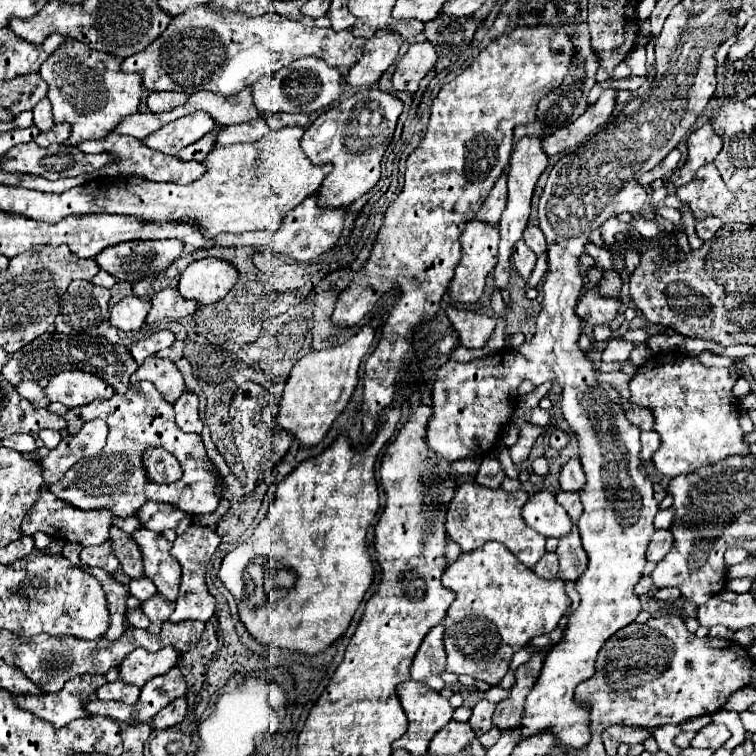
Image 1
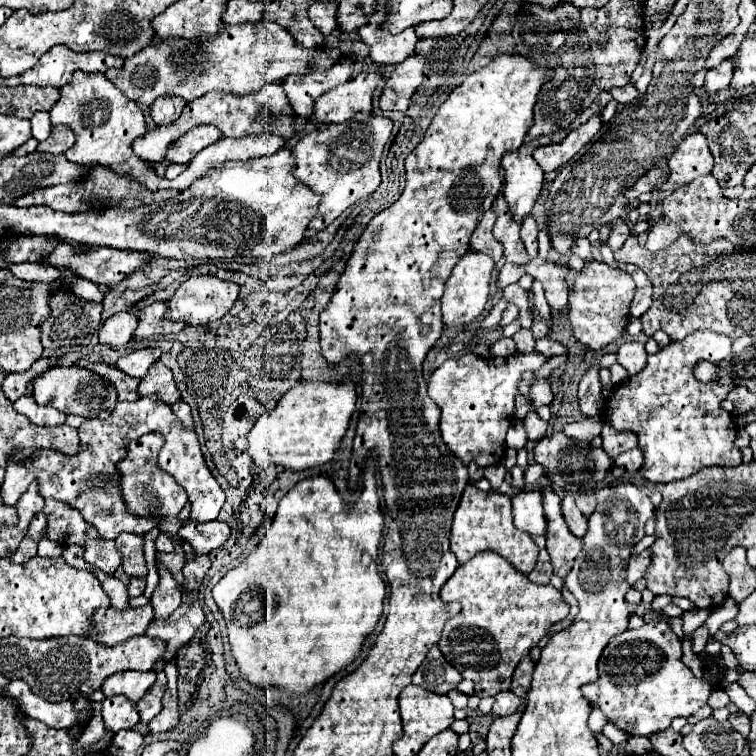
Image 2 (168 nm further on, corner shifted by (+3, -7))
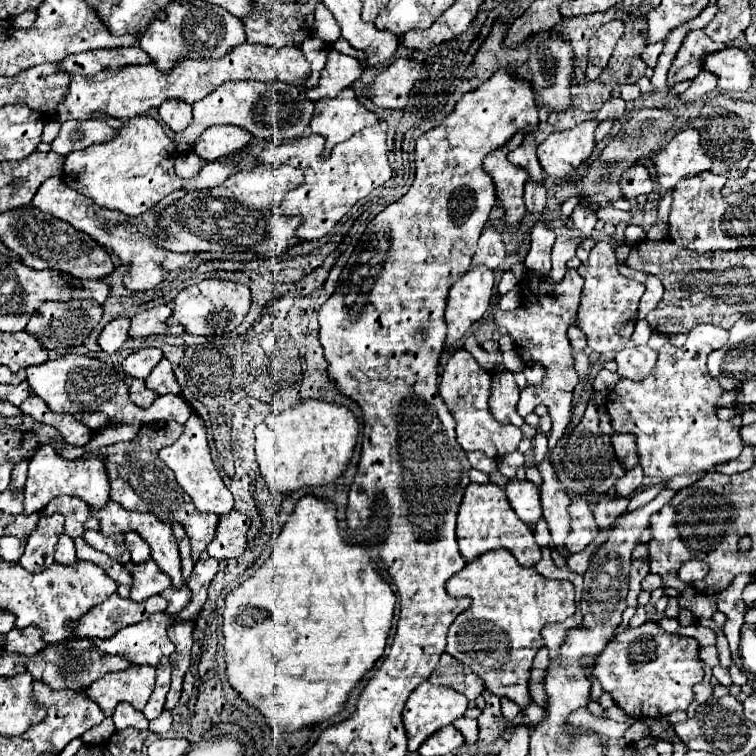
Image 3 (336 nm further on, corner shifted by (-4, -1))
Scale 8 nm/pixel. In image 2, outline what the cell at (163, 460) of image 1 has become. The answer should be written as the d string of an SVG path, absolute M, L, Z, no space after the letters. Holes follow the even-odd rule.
M144 434L142 438L136 438L128 444L128 456L120 462L120 470L122 470L122 480L120 480L120 490L122 490L122 498L126 504L126 510L136 514L136 516L148 516L148 518L158 518L158 528L160 532L168 534L174 542L174 550L170 554L156 554L158 562L166 564L168 570L172 572L174 580L178 584L182 584L182 566L186 562L184 558L184 550L182 550L182 538L178 536L178 530L182 526L182 522L178 520L180 510L186 506L186 492L182 486L178 486L174 482L174 478L170 478L168 474L164 474L158 468L158 452L164 446L164 436L162 434Z

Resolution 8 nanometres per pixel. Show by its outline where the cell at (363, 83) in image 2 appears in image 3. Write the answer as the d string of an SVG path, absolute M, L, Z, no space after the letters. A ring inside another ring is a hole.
M347 86L335 98L315 102L309 128L313 134L325 136L327 144L323 156L327 156L335 144L351 138L367 126L373 126L377 120L379 118L359 102L355 86Z

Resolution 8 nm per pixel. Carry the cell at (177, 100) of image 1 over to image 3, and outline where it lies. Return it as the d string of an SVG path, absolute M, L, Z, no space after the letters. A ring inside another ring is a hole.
M167 100L159 106L159 116L173 132L179 132L191 122L191 110L191 104L183 100Z

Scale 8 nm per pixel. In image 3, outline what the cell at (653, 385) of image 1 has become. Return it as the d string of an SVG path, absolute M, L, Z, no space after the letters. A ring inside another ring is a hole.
M699 324L687 334L687 342L681 348L665 344L659 350L659 360L653 372L639 380L619 380L617 386L607 396L607 412L611 418L611 426L615 432L629 432L637 436L637 454L639 464L645 470L645 476L655 480L671 480L673 476L693 476L701 472L709 472L719 464L739 458L743 450L743 442L739 436L741 418L731 418L727 422L717 418L717 400L721 398L721 386L709 376L705 360L709 352L723 348L729 338L729 332L713 326L713 324Z

